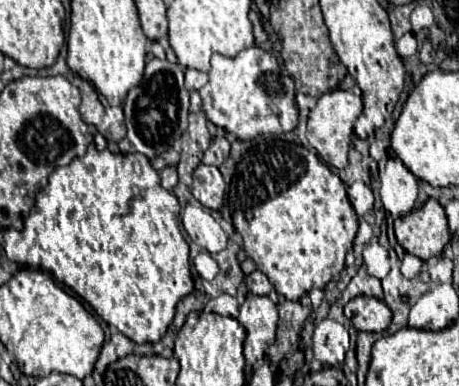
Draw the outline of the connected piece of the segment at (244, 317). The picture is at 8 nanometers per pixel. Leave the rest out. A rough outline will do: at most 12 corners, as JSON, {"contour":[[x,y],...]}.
{"contour":[[247,294],[237,320],[245,326],[245,364],[275,342],[277,306]]}

